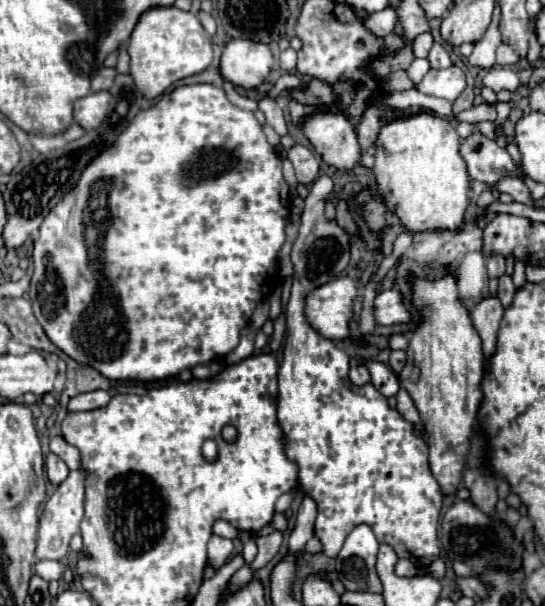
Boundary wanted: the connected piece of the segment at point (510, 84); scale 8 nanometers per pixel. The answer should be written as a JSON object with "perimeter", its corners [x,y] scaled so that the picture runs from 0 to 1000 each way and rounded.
{"perimeter":[[[901,112],[886,125],[886,142],[901,145],[908,155],[919,149],[945,152],[952,145],[952,119],[945,119],[938,112]]]}

